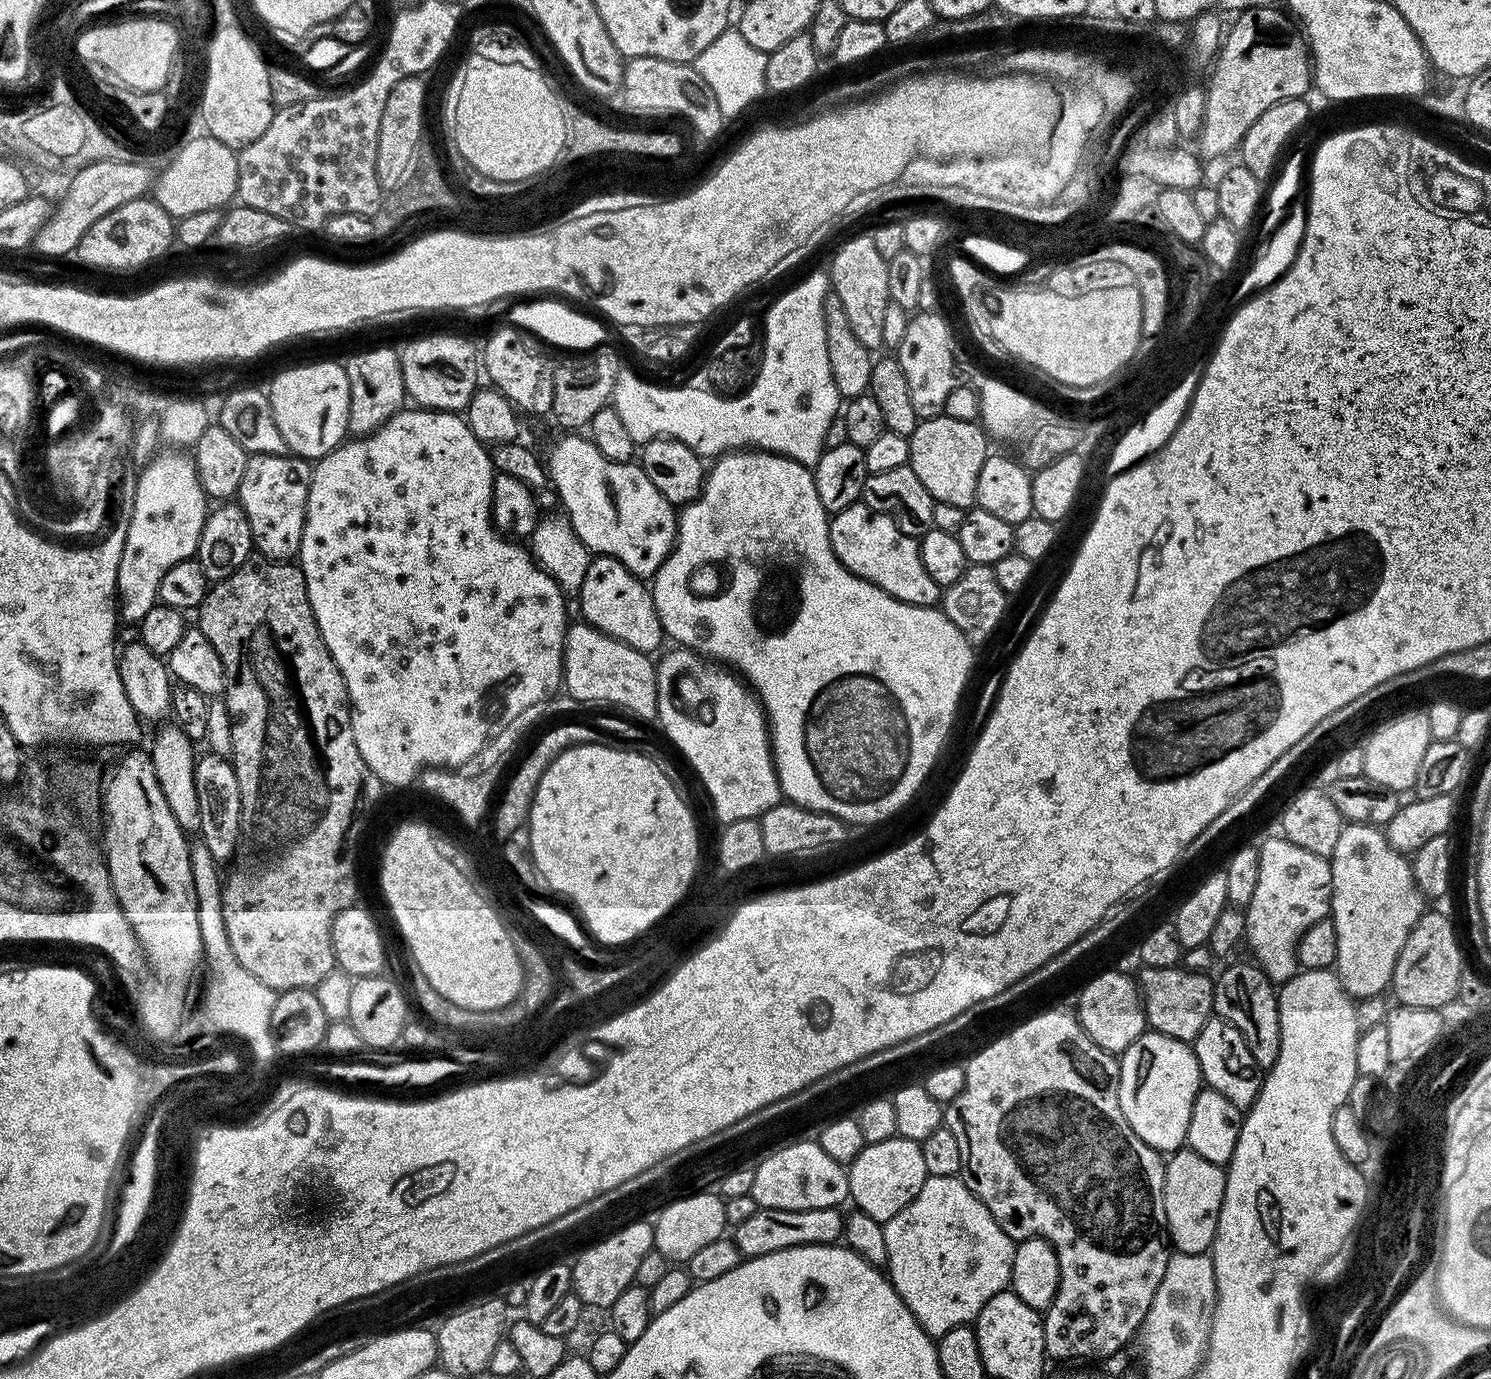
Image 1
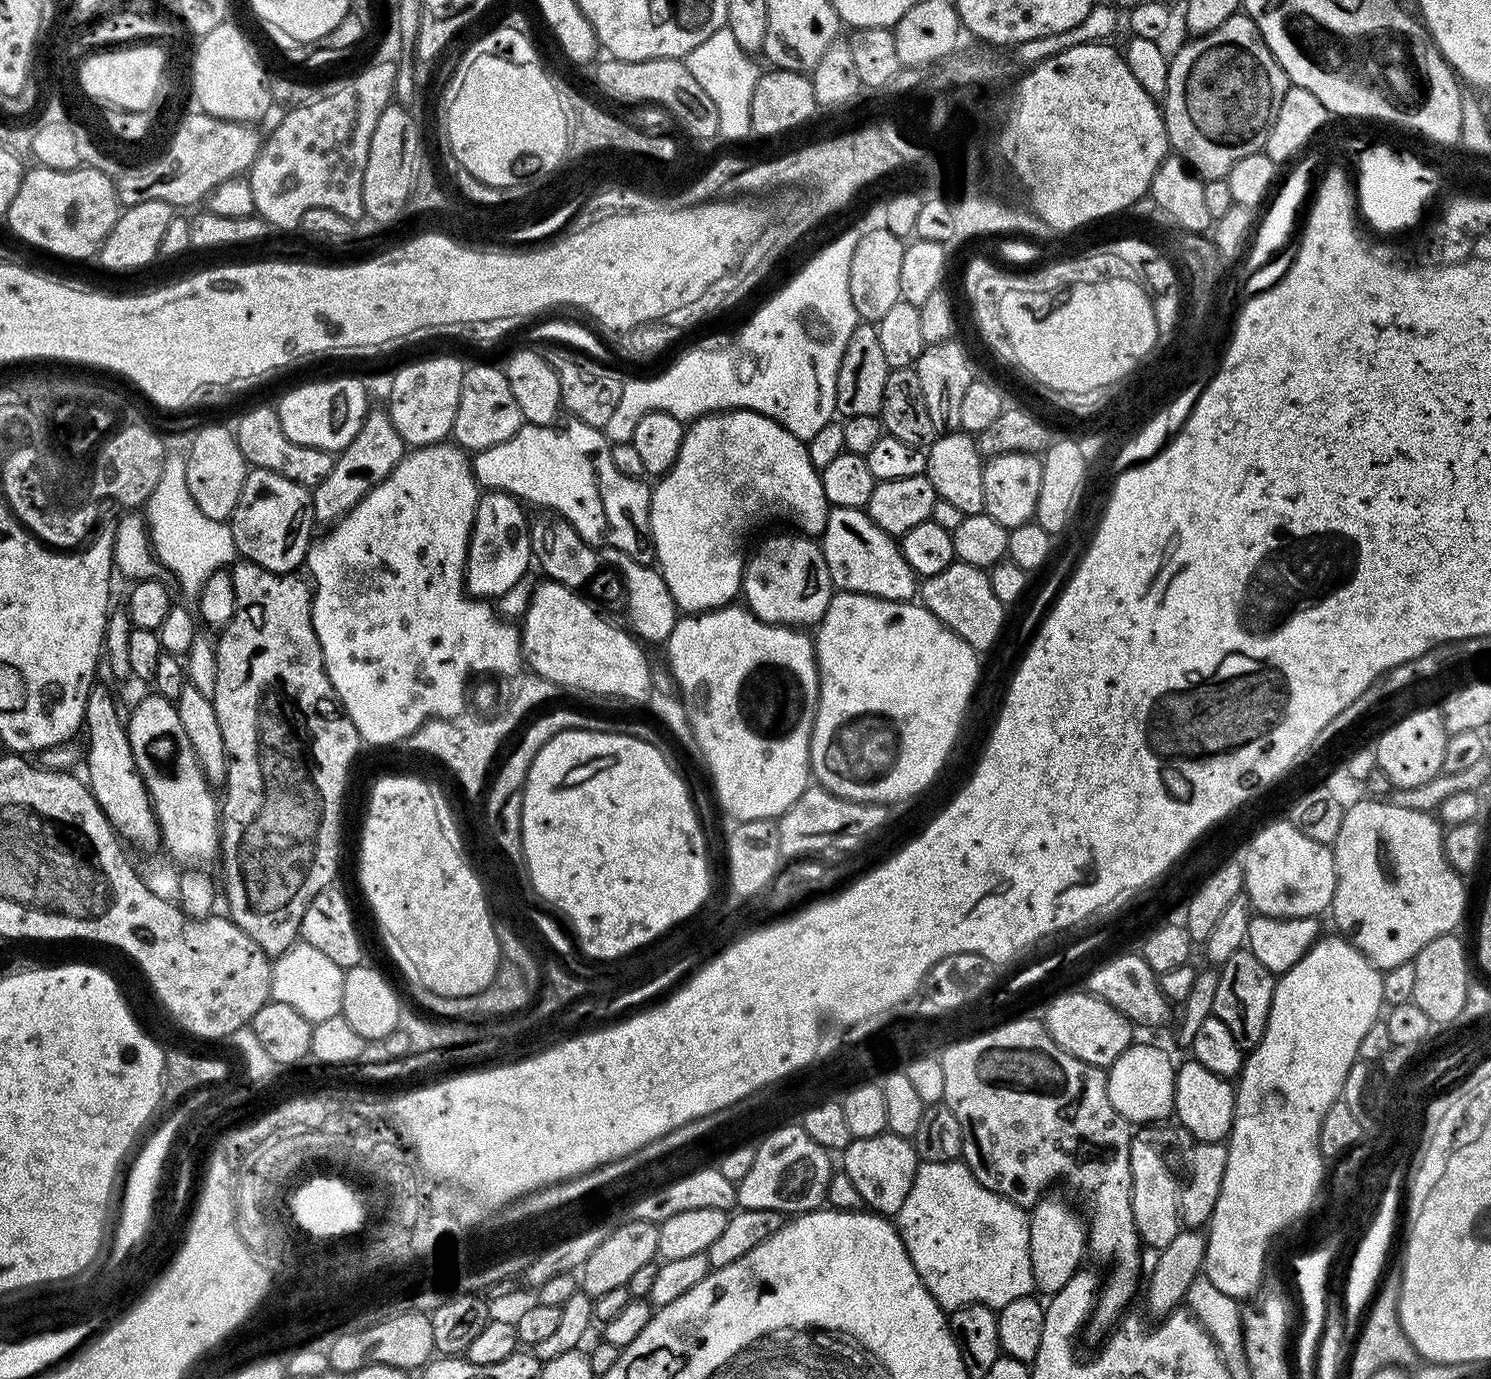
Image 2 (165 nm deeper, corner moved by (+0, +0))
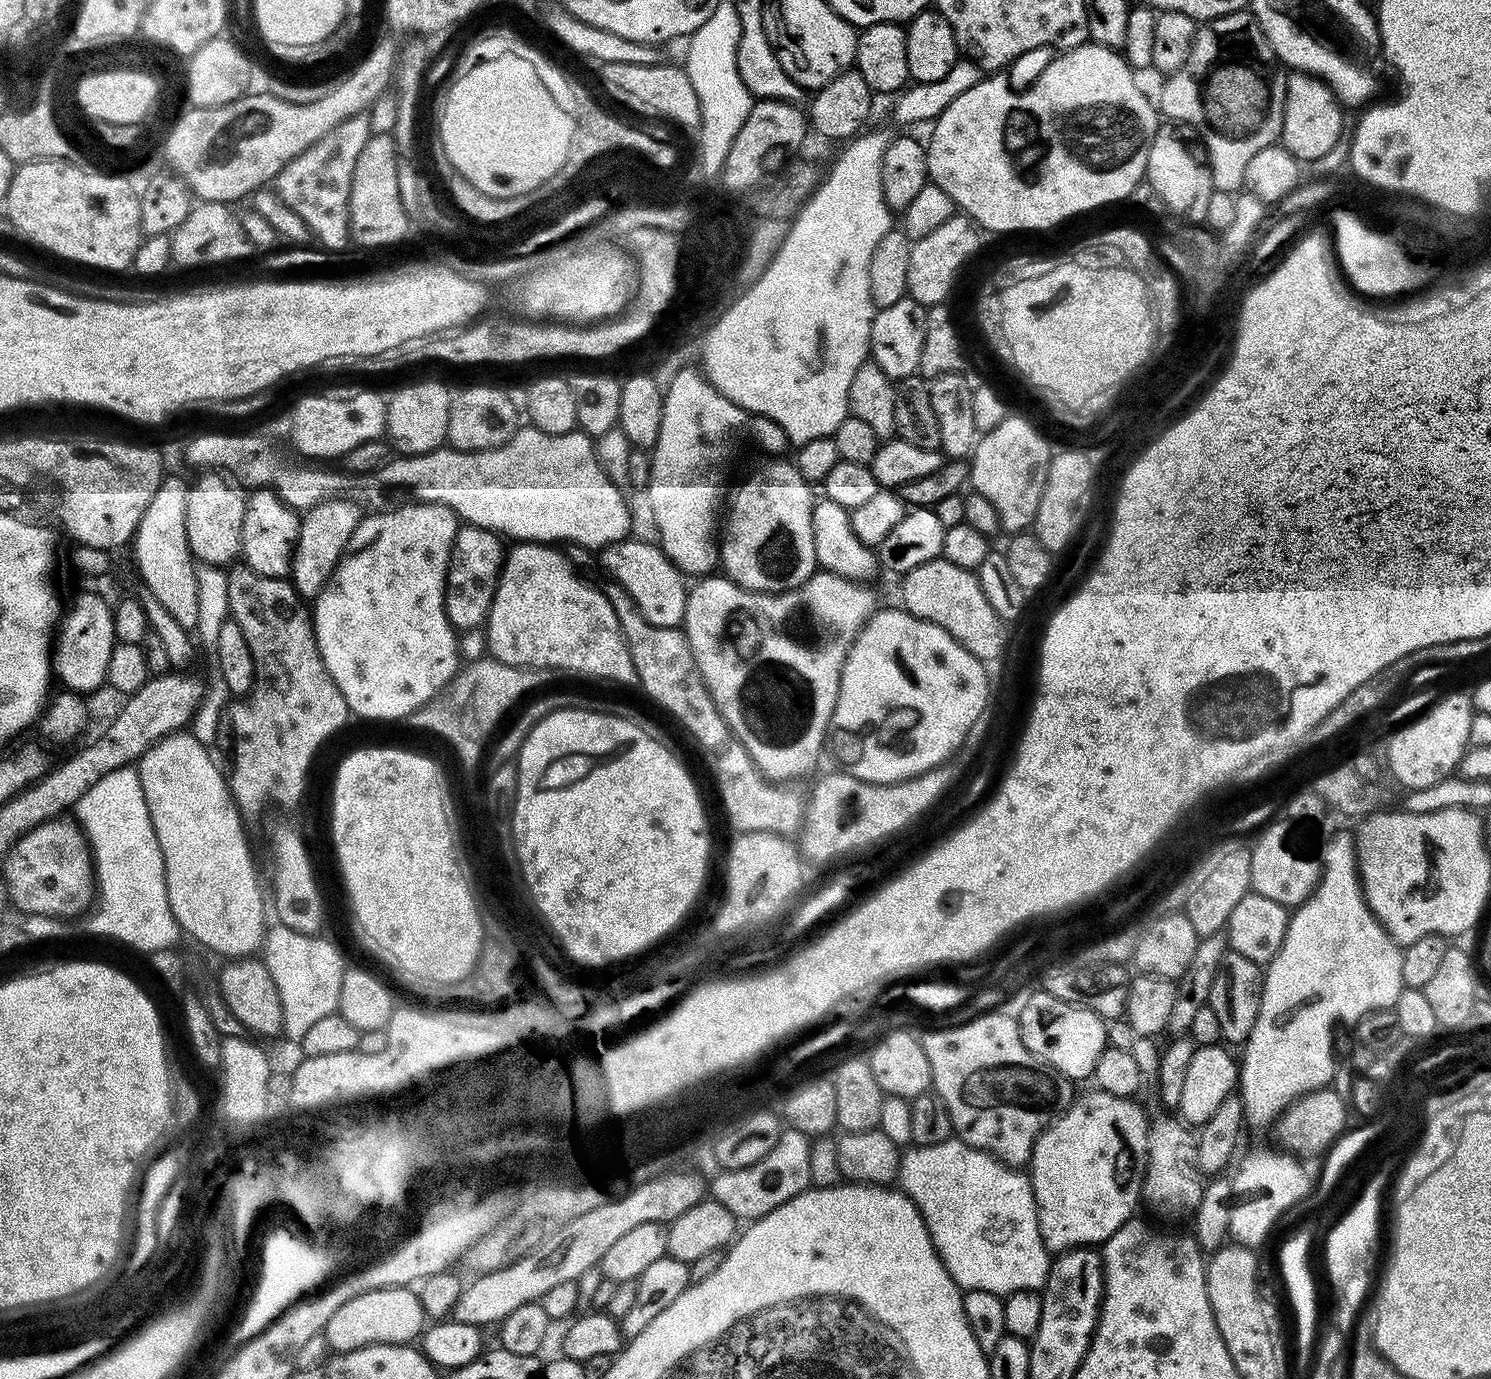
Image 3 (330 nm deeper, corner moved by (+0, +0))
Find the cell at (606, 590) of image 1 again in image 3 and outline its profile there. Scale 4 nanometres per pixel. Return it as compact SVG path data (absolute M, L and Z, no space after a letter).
M635 538L619 540L599 553L598 564L624 587L621 588L623 595L636 603L636 609L648 624L663 628L680 628L683 625L690 584L685 573L676 567L659 543L647 544Z

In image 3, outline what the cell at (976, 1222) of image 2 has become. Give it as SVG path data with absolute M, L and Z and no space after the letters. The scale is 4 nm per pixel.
M950 1138L946 1142L938 1142L934 1146L922 1146L921 1148L912 1146L901 1155L900 1175L898 1177L899 1187L918 1206L918 1210L926 1222L926 1230L934 1242L940 1260L946 1266L950 1278L954 1278L954 1282L962 1290L990 1290L990 1294L998 1294L1003 1298L1009 1296L1012 1292L1035 1292L1043 1289L1048 1277L1050 1253L1042 1242L1031 1179L1025 1173L1023 1176L1022 1173L1023 1171L1011 1168L1010 1165L1004 1164L1001 1160L990 1155L990 1153L970 1147L959 1138Z

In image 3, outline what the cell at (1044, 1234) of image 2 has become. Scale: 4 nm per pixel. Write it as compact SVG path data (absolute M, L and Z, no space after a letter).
M1091 1090L1085 1096L1077 1095L1067 1108L1063 1109L1053 1119L1052 1123L1047 1124L1044 1131L1040 1133L1036 1144L1032 1148L1032 1158L1030 1161L1030 1179L1032 1189L1034 1190L1034 1198L1036 1199L1036 1213L1038 1214L1038 1226L1042 1234L1042 1242L1048 1248L1049 1253L1059 1254L1061 1252L1069 1252L1072 1248L1086 1248L1089 1246L1103 1245L1104 1241L1109 1240L1127 1220L1133 1219L1136 1203L1140 1204L1142 1200L1141 1192L1143 1190L1144 1175L1147 1170L1148 1150L1147 1136L1149 1117L1144 1117L1144 1112L1135 1103L1135 1099L1127 1096L1119 1096L1118 1094L1110 1094L1109 1092L1101 1092L1099 1090Z

